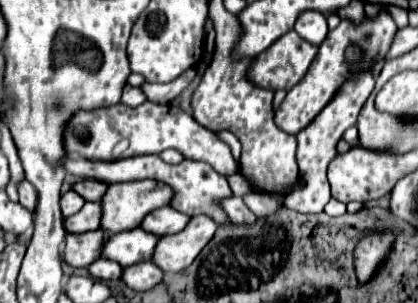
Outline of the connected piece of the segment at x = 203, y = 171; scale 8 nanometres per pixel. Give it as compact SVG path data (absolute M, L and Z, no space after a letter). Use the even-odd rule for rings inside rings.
M148 154L148 156L134 156L134 158L122 158L122 160L86 160L86 158L66 158L66 170L68 174L76 174L80 178L94 178L104 184L116 184L116 182L130 182L130 180L156 180L164 182L172 188L174 196L170 200L170 206L182 214L188 216L198 216L206 214L210 216L216 226L230 226L228 214L222 210L222 200L230 198L232 190L226 178L210 170L206 162L190 162L184 160L180 164L166 164L160 156Z

